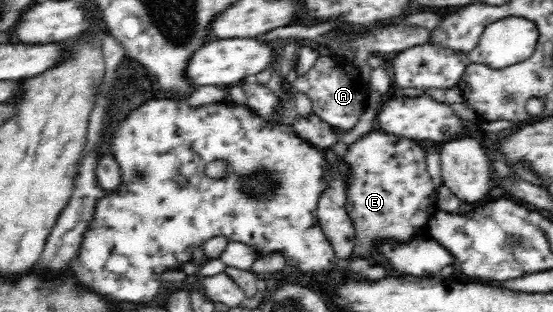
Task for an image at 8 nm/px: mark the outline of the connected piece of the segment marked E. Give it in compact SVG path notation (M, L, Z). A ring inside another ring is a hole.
M376 129L369 131L348 145L342 162L346 162L346 212L352 220L354 234L354 247L352 256L374 257L379 253L379 247L388 242L403 244L416 236L426 236L427 223L437 209L437 196L435 195L435 184L426 170L424 160L424 148L410 139L400 139L397 135L386 133Z

